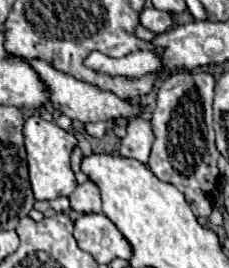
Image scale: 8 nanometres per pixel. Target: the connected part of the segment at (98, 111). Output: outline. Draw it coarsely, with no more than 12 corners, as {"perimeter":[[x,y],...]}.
{"perimeter":[[29,60],[49,104],[71,120],[141,114],[111,92]]}

